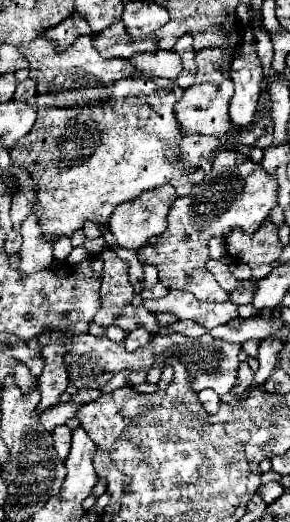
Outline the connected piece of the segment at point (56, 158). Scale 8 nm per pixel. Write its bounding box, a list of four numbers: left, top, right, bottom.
[19,78,273,242]

